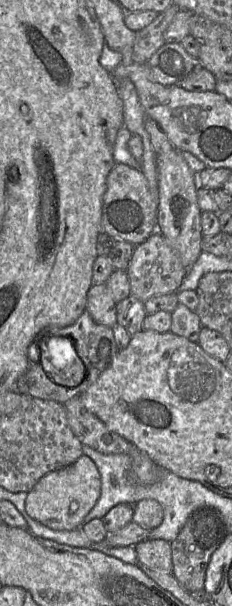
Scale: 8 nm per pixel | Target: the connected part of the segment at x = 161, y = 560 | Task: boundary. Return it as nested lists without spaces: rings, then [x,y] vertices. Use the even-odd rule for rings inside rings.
[[[146,539],[134,546],[138,565],[149,569],[172,574],[171,544],[163,539]]]

